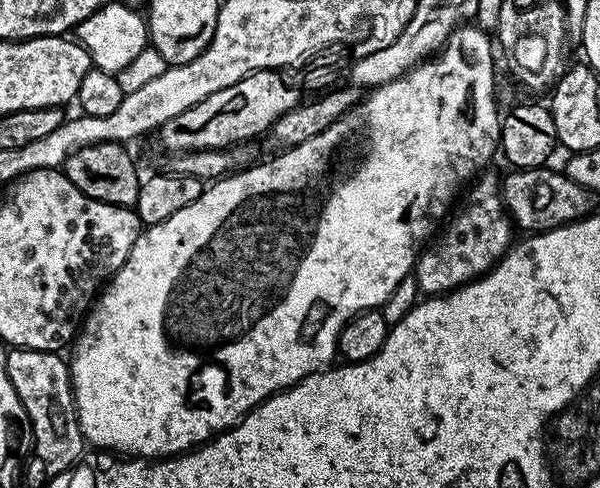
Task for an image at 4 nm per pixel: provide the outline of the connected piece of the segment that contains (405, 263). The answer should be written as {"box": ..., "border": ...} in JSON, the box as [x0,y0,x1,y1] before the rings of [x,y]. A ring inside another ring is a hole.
{"box":[69,23,502,459],"border":[[[473,23],[462,25],[447,39],[440,53],[422,61],[399,79],[368,90],[355,107],[335,119],[327,131],[319,131],[315,139],[286,148],[262,165],[254,163],[214,180],[195,203],[183,207],[183,211],[171,215],[171,219],[163,219],[163,223],[142,228],[131,247],[131,255],[127,255],[123,267],[109,278],[94,300],[72,346],[69,373],[73,377],[77,422],[86,442],[92,448],[94,445],[105,449],[101,451],[129,459],[164,459],[188,453],[233,428],[255,406],[282,389],[290,389],[304,377],[332,366],[338,356],[337,340],[345,324],[356,313],[380,309],[401,280],[414,272],[419,250],[434,236],[437,220],[450,212],[453,196],[460,194],[463,186],[472,182],[493,156],[498,156],[502,114],[497,113],[497,101],[493,98],[493,49],[495,53],[494,42],[483,29]]]}

